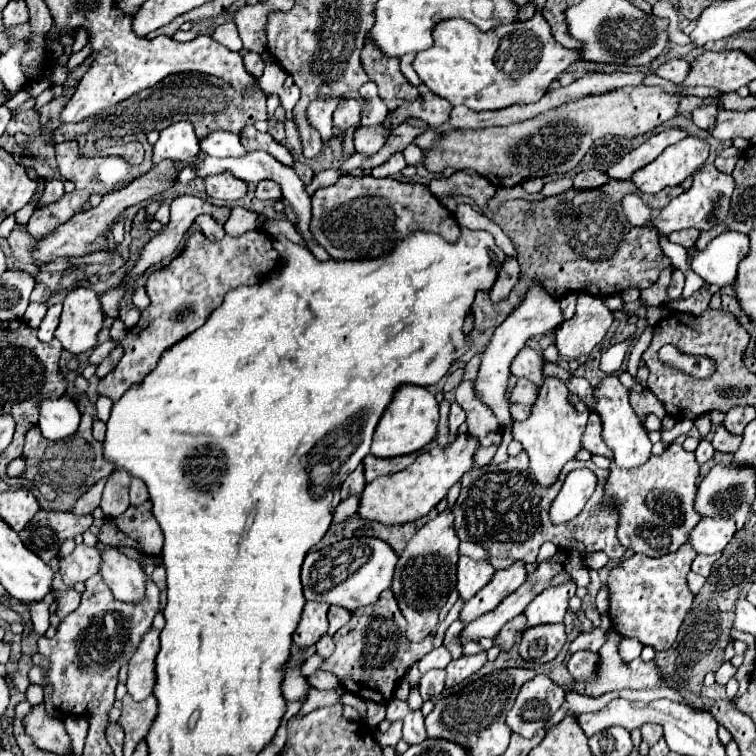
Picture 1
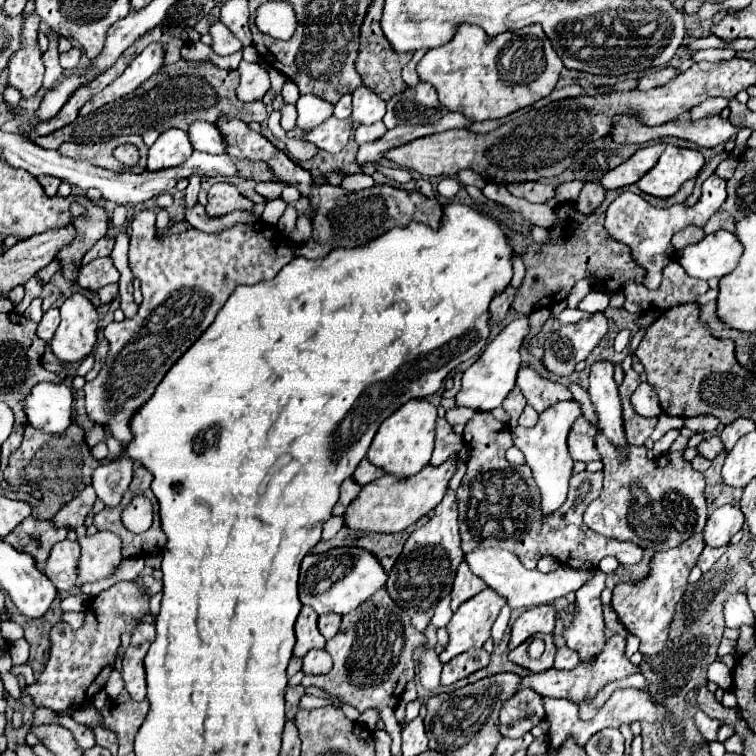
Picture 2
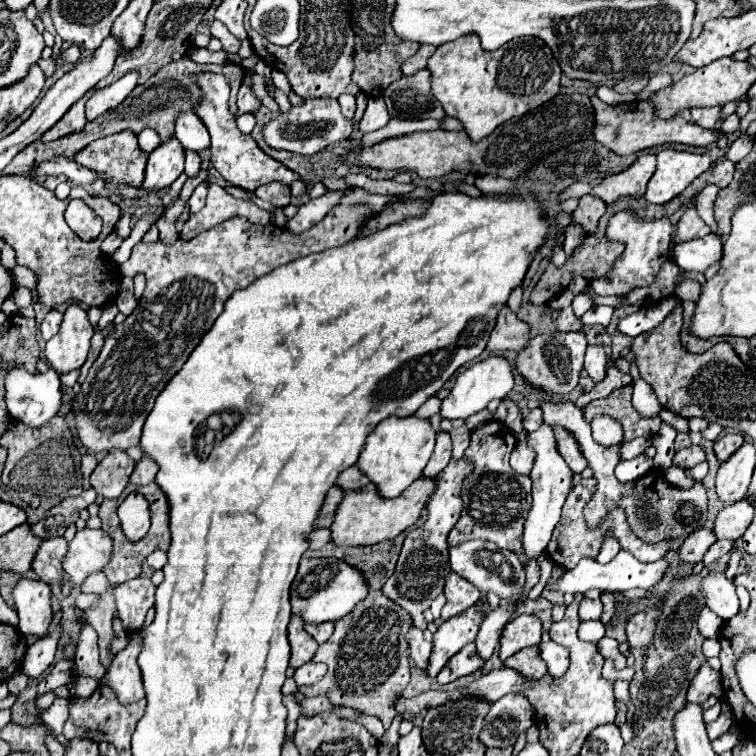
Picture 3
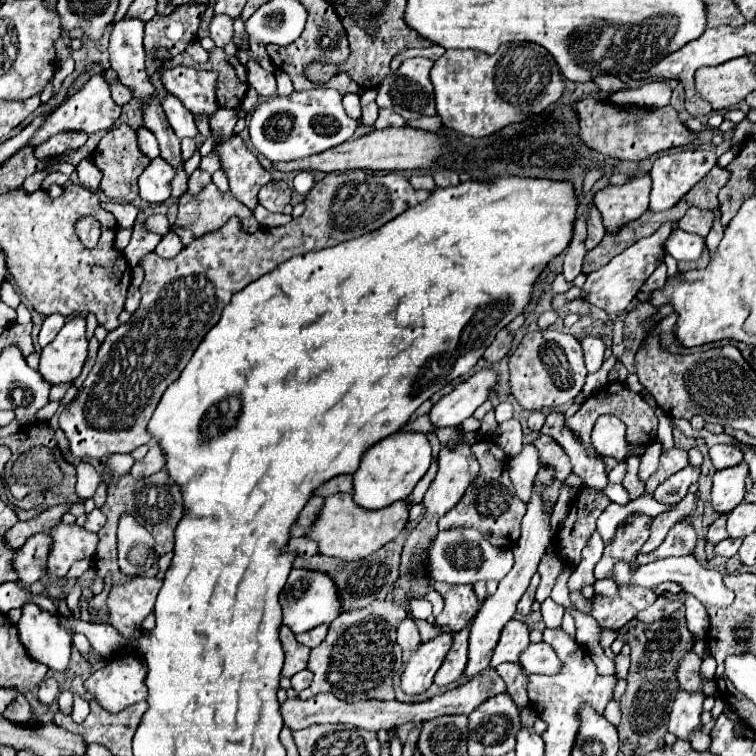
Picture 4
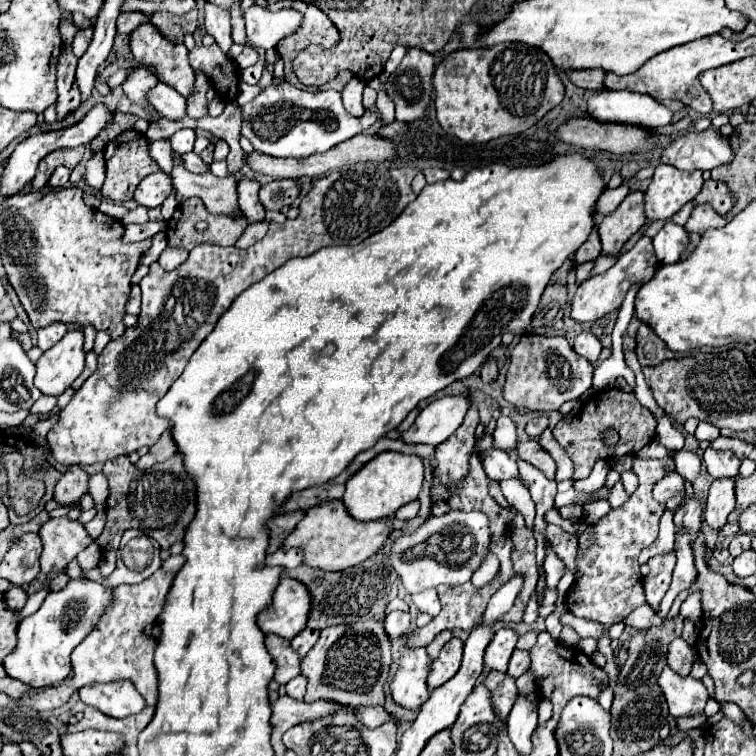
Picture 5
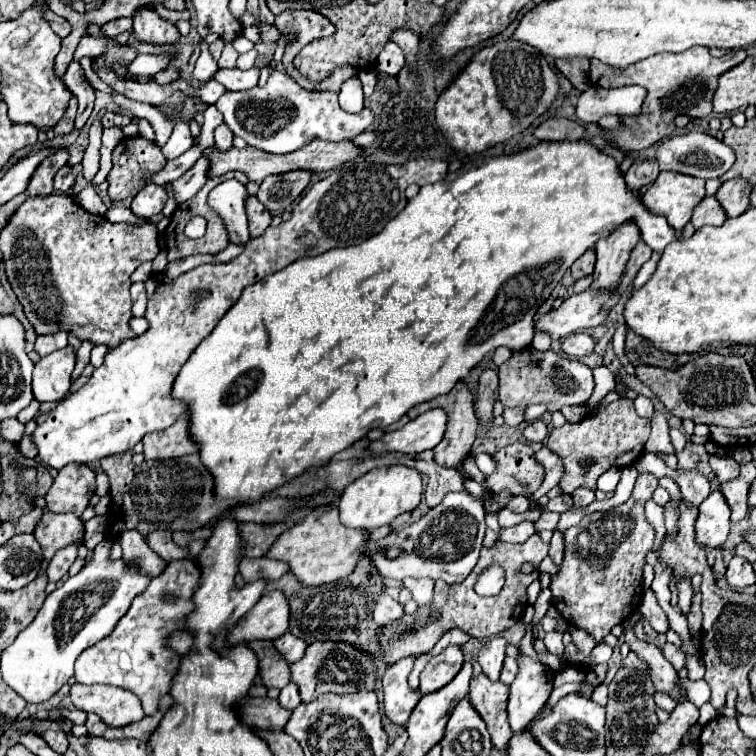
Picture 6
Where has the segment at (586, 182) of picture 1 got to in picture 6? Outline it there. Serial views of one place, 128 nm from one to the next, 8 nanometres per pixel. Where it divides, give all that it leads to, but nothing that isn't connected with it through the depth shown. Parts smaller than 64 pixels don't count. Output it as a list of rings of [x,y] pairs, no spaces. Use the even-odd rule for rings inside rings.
[[[588,250],[584,256],[580,256],[580,260],[576,260],[572,264],[572,278],[574,280],[580,280],[584,276],[590,276],[594,272],[594,262],[596,262],[596,254],[594,250]]]

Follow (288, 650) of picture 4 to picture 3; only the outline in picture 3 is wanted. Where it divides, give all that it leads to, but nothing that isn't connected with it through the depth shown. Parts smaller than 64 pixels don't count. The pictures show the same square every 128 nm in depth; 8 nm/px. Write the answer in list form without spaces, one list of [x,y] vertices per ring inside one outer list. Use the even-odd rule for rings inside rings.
[[[292,616],[290,624],[288,624],[288,642],[292,648],[292,654],[290,654],[292,668],[300,668],[302,664],[310,662],[318,648],[316,640],[312,640],[312,636],[308,636],[304,632],[304,622],[296,620],[296,616]]]

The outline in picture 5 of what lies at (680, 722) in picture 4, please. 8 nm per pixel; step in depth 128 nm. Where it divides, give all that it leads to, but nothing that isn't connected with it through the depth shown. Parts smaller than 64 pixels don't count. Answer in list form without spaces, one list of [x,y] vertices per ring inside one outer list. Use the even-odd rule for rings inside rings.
[[[664,666],[660,678],[658,678],[658,686],[666,698],[668,710],[674,718],[680,716],[692,716],[702,712],[706,700],[708,700],[708,690],[706,686],[690,676],[680,676],[676,672],[672,672],[668,666]]]

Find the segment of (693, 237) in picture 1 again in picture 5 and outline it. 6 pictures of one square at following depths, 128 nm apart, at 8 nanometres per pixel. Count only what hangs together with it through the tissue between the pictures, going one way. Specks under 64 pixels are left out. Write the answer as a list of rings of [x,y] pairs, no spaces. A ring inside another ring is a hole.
[[[700,204],[694,208],[692,216],[686,222],[686,230],[688,232],[696,232],[696,234],[704,234],[704,230],[708,228],[722,228],[726,226],[726,218],[722,218],[720,214],[716,214],[716,210],[710,204]]]

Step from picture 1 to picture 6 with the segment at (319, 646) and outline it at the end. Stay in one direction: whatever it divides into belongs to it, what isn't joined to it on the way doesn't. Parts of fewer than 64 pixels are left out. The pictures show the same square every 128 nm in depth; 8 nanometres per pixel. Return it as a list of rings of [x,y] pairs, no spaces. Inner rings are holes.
[[[288,684],[288,686],[284,686],[284,688],[280,690],[278,702],[280,702],[280,706],[286,708],[286,710],[296,708],[296,706],[302,702],[300,696],[298,696],[298,692],[296,692],[296,684]]]

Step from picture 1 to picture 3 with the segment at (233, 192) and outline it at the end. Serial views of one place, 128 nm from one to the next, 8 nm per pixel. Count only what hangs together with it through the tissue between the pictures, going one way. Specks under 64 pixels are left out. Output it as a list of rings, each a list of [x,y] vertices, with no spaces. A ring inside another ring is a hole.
[[[212,184],[208,188],[206,206],[200,212],[190,214],[190,218],[186,220],[186,224],[180,232],[180,238],[192,240],[200,232],[210,230],[232,216],[244,216],[252,224],[260,224],[260,226],[266,226],[270,222],[270,214],[260,210],[256,204],[252,204],[252,200],[238,200],[238,198],[230,196],[224,188]]]

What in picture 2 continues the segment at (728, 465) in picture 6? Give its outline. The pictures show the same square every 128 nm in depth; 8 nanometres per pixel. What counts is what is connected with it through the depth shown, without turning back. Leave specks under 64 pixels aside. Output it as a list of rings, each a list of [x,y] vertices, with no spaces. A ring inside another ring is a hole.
[[[736,420],[736,422],[728,424],[728,426],[722,430],[722,434],[720,434],[720,440],[722,440],[726,452],[730,452],[730,450],[734,448],[734,444],[736,444],[742,436],[746,436],[748,432],[752,432],[752,430],[754,430],[752,420]]]

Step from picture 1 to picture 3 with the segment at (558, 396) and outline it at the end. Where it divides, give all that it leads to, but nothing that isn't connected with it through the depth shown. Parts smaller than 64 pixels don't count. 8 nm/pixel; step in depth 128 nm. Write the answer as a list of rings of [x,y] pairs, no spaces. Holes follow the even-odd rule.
[[[542,424],[536,432],[528,434],[528,446],[532,450],[536,450],[536,464],[530,474],[530,478],[532,478],[532,508],[524,522],[524,536],[522,536],[524,560],[520,560],[522,568],[526,568],[526,564],[530,560],[538,560],[546,552],[552,530],[560,520],[560,510],[562,510],[564,500],[570,492],[570,478],[572,478],[568,464],[564,464],[564,458],[560,456],[560,452],[556,452],[556,440],[554,440],[552,428]]]

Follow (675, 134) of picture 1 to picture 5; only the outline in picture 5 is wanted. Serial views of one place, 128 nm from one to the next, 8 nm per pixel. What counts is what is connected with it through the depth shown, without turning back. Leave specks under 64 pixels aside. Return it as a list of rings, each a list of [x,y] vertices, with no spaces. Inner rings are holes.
[[[630,192],[626,200],[608,216],[604,216],[598,226],[602,256],[618,256],[630,236],[634,236],[640,226],[644,226],[644,194]]]

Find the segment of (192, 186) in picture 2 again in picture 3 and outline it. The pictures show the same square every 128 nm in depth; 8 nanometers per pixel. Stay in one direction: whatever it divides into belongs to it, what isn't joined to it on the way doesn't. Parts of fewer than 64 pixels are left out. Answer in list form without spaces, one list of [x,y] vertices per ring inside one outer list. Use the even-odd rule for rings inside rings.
[[[186,150],[186,152],[184,152],[184,160],[186,160],[184,172],[186,172],[188,176],[196,176],[196,172],[200,170],[200,156],[198,156],[198,152]]]

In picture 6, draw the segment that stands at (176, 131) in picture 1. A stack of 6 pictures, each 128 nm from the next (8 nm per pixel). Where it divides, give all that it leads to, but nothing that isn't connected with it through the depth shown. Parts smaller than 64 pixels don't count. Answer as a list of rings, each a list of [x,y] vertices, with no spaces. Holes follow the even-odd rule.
[[[150,184],[150,186],[144,186],[132,200],[130,204],[130,210],[132,214],[136,214],[138,218],[152,218],[156,214],[162,212],[164,204],[168,200],[168,194],[162,186],[156,186],[156,184]]]

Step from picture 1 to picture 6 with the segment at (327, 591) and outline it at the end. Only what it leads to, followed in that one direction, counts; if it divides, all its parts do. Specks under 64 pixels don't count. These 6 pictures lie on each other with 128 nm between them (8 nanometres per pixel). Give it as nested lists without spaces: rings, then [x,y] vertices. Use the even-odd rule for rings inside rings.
[[[272,590],[262,596],[226,634],[228,644],[252,640],[276,640],[288,630],[288,602],[280,592]]]

